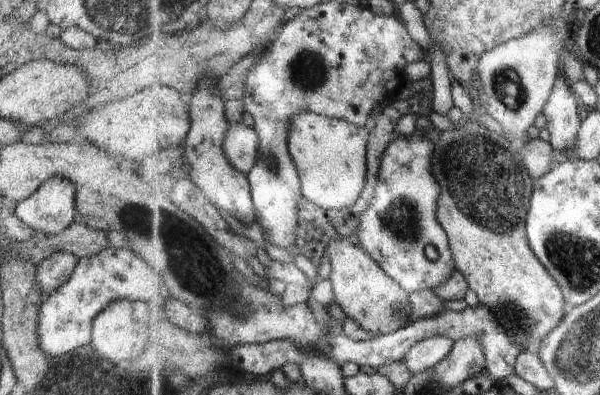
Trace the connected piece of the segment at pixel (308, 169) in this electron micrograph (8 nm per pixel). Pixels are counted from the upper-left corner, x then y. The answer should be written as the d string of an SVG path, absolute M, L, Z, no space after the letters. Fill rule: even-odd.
M303 112L293 119L289 149L300 171L302 195L327 209L351 209L368 188L368 146L372 134L365 125Z

